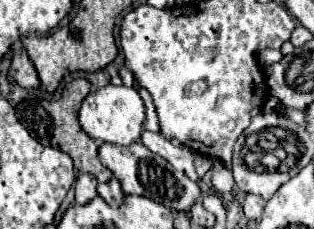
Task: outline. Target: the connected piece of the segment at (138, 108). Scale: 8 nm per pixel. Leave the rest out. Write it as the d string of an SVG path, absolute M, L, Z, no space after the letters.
M108 84L100 90L90 92L80 108L80 124L88 136L98 142L110 142L116 146L130 146L140 140L140 132L144 132L146 108L140 94L128 86Z

